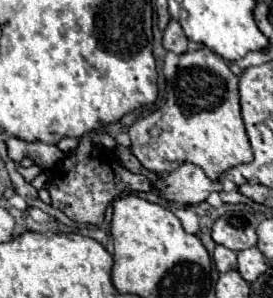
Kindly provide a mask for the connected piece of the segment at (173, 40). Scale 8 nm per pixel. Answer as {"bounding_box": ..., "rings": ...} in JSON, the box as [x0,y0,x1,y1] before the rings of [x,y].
{"bounding_box":[163,19,189,55],"rings":[[[175,19],[169,21],[169,25],[167,25],[165,33],[163,33],[163,47],[167,51],[177,53],[177,55],[181,55],[181,53],[185,53],[189,49],[189,41],[187,41],[181,25]]]}

